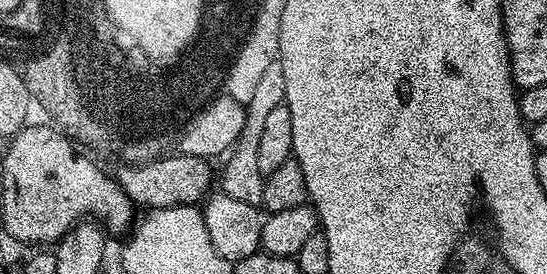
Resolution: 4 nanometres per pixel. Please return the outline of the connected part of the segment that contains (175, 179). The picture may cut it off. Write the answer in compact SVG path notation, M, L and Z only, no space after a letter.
M164 155L162 158L150 160L147 163L124 163L124 168L113 172L119 188L130 198L132 205L152 208L172 208L178 204L198 205L212 191L211 168L206 159L201 156Z

